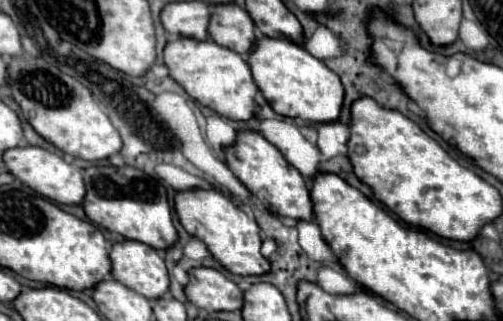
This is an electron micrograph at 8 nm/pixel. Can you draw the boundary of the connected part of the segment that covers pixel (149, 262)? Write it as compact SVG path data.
M137 240L115 242L109 250L111 274L123 286L155 300L169 290L169 276L159 252Z

